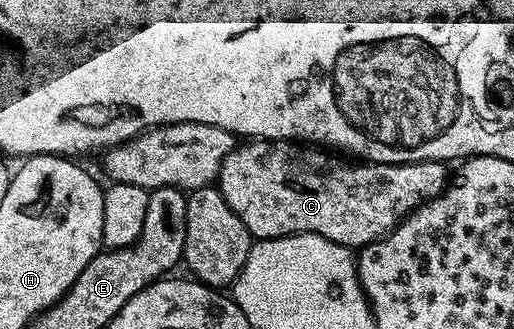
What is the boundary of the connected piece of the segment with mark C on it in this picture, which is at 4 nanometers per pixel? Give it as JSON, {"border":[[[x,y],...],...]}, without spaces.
{"border":[[[248,140],[237,145],[236,149],[230,152],[230,156],[226,156],[226,160],[222,160],[218,188],[222,192],[226,204],[230,204],[230,208],[234,208],[234,216],[238,216],[238,220],[242,220],[242,224],[246,224],[246,228],[252,233],[253,239],[285,238],[291,234],[317,234],[326,240],[334,240],[334,244],[359,248],[369,246],[370,243],[376,242],[379,238],[389,234],[417,206],[421,206],[422,203],[429,202],[430,199],[437,198],[439,194],[442,194],[444,187],[450,181],[450,170],[447,170],[449,167],[442,162],[367,162],[364,160],[349,160],[344,156],[336,159],[335,156],[337,157],[335,153],[329,152],[327,149],[313,148],[308,144],[299,146],[288,140]]]}

